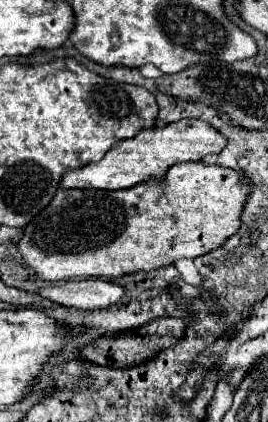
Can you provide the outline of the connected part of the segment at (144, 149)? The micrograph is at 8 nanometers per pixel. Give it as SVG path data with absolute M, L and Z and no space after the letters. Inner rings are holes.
M181 119L165 127L153 127L139 131L133 139L117 143L109 155L99 163L89 163L77 171L67 171L63 175L61 187L67 189L129 189L149 179L163 179L167 169L181 161L201 161L205 155L217 155L225 147L227 139L213 125L203 119Z

